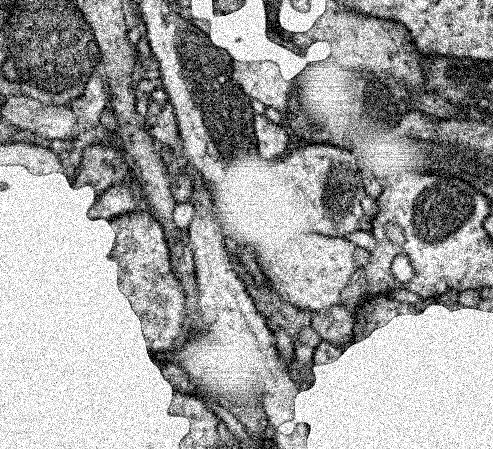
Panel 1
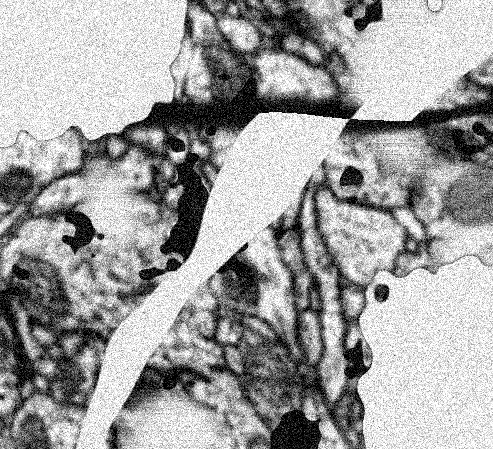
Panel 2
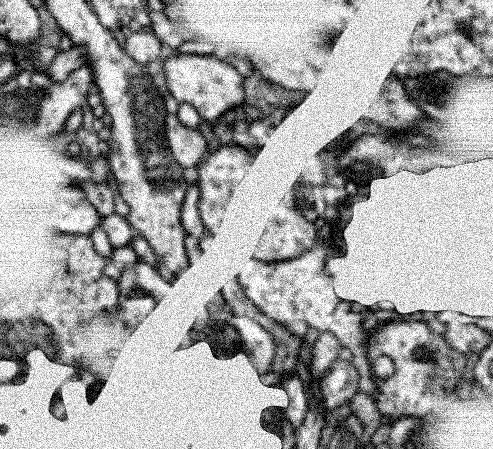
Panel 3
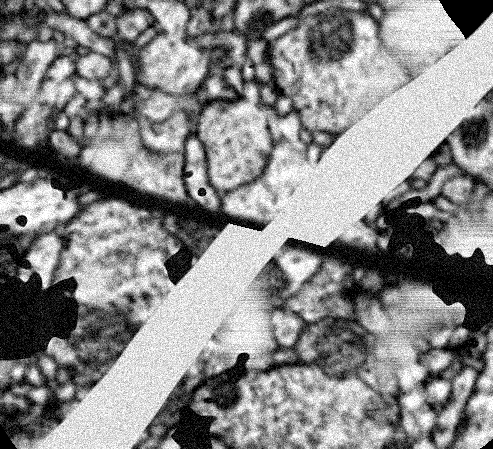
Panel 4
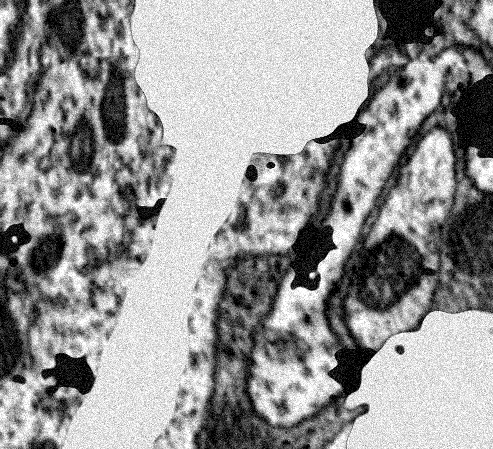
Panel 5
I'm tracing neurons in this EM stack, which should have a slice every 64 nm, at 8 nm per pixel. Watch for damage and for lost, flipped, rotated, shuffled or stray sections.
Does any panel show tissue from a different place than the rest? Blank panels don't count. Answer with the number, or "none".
5

